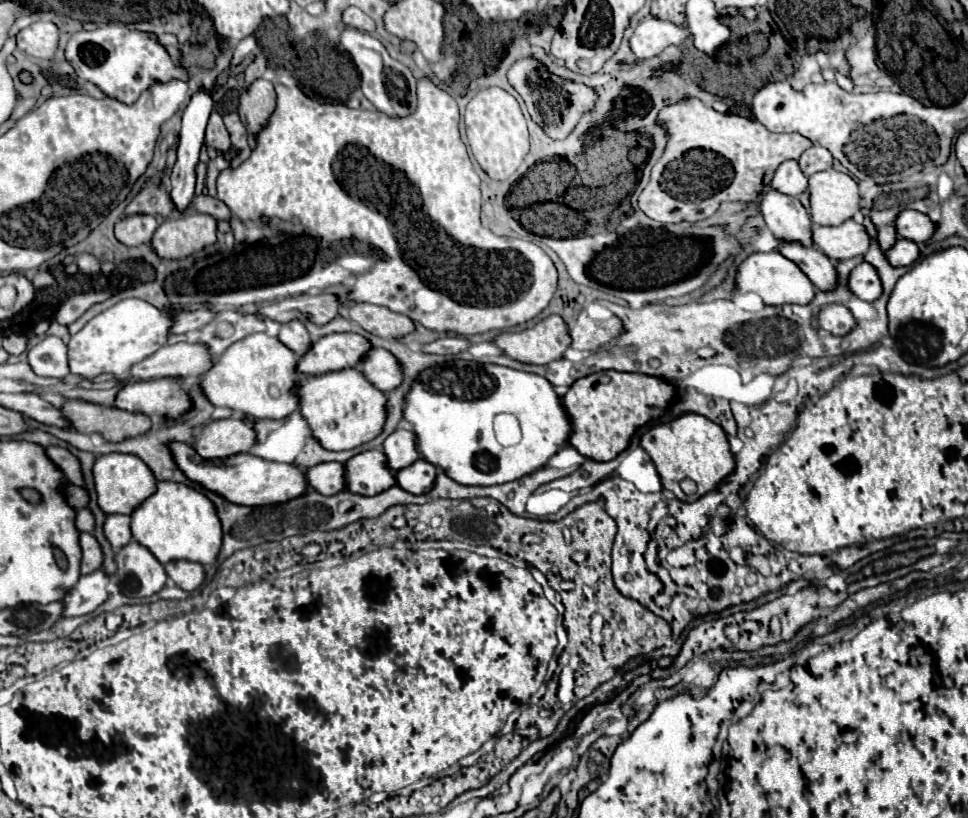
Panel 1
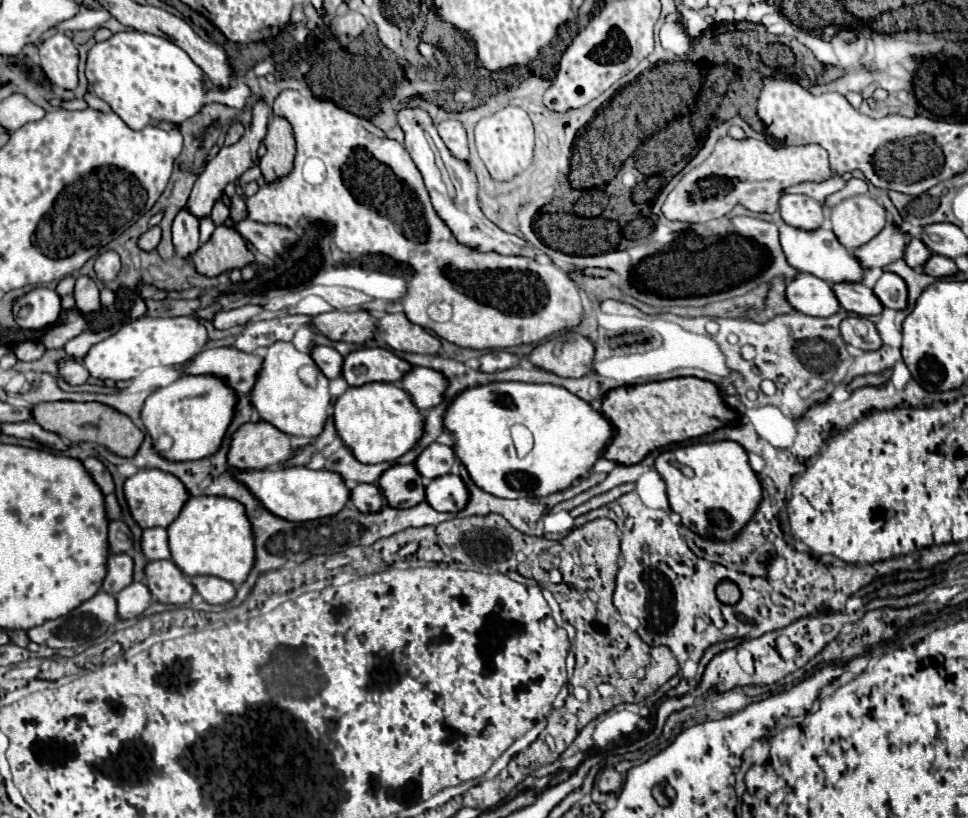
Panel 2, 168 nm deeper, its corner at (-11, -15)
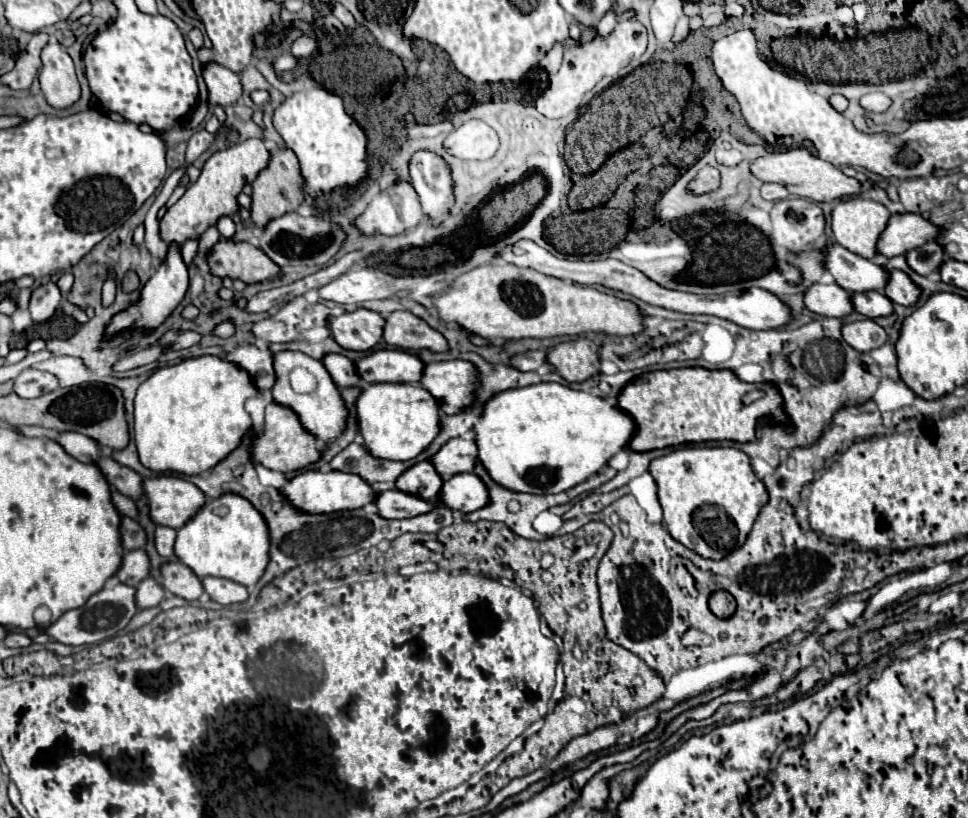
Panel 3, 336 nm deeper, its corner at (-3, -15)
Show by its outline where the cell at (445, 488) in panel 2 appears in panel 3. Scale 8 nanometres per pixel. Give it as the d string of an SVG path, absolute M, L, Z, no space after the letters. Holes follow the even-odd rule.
M465 472L465 474L453 476L443 484L439 500L449 508L455 508L467 514L489 504L489 490L477 474Z

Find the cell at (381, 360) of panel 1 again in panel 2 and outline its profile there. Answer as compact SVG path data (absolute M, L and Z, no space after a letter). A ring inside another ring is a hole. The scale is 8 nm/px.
M411 368L407 374L403 374L399 386L411 396L413 404L419 410L427 410L441 402L447 380L443 378L443 374L431 368Z

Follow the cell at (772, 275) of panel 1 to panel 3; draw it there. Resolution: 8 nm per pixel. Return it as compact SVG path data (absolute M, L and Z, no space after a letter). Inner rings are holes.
M813 284L805 292L805 306L815 314L833 318L845 318L853 312L851 294L845 288L839 288L839 284Z

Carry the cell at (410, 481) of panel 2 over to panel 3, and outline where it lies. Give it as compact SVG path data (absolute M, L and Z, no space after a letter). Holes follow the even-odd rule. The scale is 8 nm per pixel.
M429 460L415 464L397 480L399 490L421 496L425 500L437 498L441 486L443 486L443 478L439 476L439 472L435 472L435 466Z

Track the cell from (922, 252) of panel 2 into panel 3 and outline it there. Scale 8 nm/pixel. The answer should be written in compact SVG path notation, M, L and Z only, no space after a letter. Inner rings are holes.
M935 240L923 244L923 248L915 248L915 250L907 252L907 262L909 262L909 266L911 266L917 274L921 274L921 276L929 276L931 272L939 272L943 260L945 260L943 246L937 244Z

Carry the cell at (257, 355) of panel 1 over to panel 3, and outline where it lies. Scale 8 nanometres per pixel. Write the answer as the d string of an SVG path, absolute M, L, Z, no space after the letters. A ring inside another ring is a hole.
M279 352L275 354L275 374L277 374L277 382L273 386L273 398L277 404L283 404L283 406L289 406L291 410L295 410L301 418L301 424L311 432L315 434L319 440L323 442L329 442L329 440L335 440L343 434L345 430L345 424L347 424L347 408L345 408L345 402L341 398L341 390L337 384L333 384L333 378L331 374L327 372L327 368L323 366L321 360L315 360L303 352ZM297 366L303 366L307 368L311 374L315 374L319 386L315 392L311 394L297 394L293 392L291 384L289 384L289 372Z

